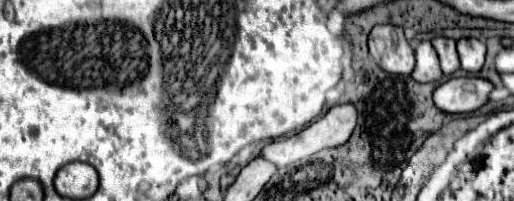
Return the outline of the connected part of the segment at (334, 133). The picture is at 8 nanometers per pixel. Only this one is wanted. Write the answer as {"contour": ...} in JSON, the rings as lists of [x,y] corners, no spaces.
{"contour":[[[341,104],[341,106],[333,106],[323,118],[319,118],[317,122],[313,122],[311,126],[303,128],[301,132],[289,136],[289,138],[279,138],[279,140],[273,140],[271,144],[267,144],[263,150],[261,150],[261,158],[263,160],[269,160],[271,164],[275,164],[275,168],[285,168],[297,160],[303,160],[303,158],[309,158],[325,148],[337,148],[341,144],[345,144],[355,128],[355,122],[357,122],[357,112],[355,112],[355,106],[353,104]]]}

